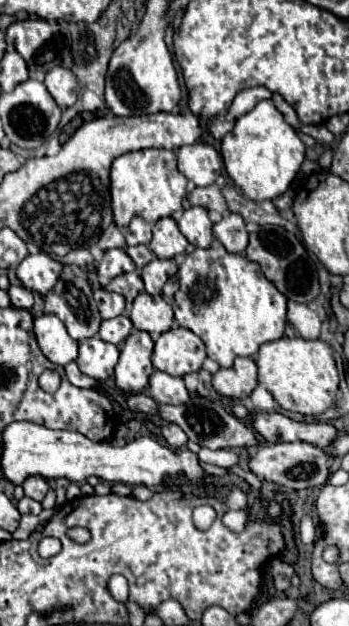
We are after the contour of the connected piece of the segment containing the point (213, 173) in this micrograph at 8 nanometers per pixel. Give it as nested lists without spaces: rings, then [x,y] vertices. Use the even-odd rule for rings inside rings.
[[[209,143],[183,145],[177,151],[179,171],[197,187],[207,187],[223,173],[223,159],[219,151]]]

